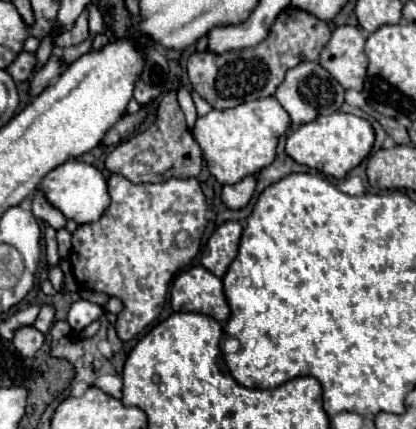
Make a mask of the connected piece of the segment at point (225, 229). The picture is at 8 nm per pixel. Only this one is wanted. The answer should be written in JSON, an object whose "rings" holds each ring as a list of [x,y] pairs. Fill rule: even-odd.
{"rings":[[[224,222],[216,228],[216,232],[206,242],[206,248],[202,250],[200,262],[206,270],[210,270],[214,276],[222,278],[232,260],[238,254],[238,242],[240,242],[242,226],[238,222]]]}

